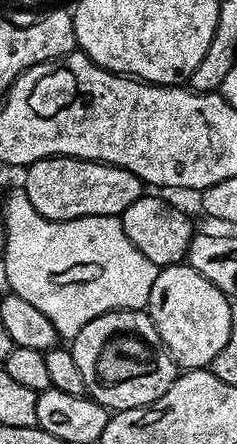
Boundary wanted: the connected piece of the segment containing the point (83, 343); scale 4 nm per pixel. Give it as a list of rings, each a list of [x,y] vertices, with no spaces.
[[[112,310],[91,320],[73,337],[71,349],[83,376],[85,394],[113,412],[150,406],[171,388],[179,373],[145,310]]]

